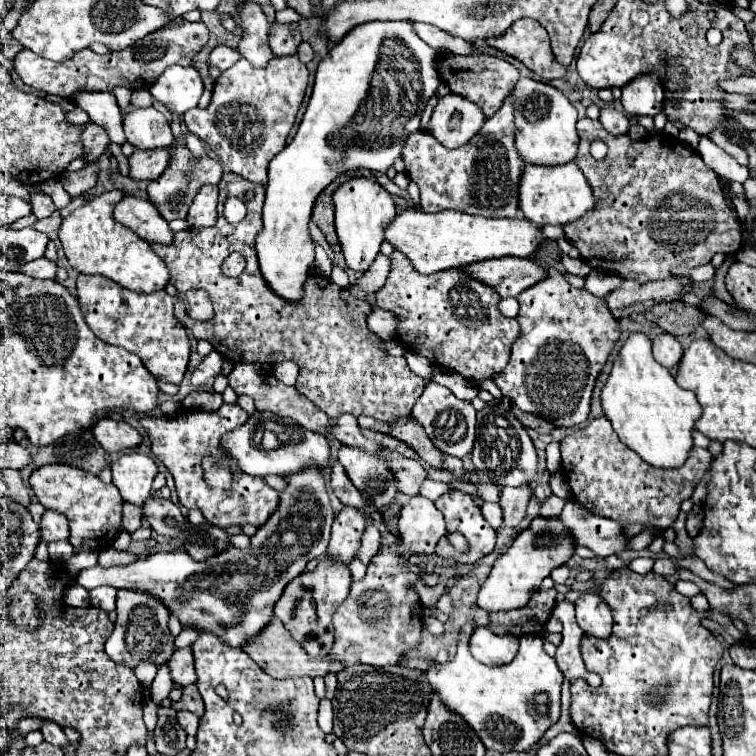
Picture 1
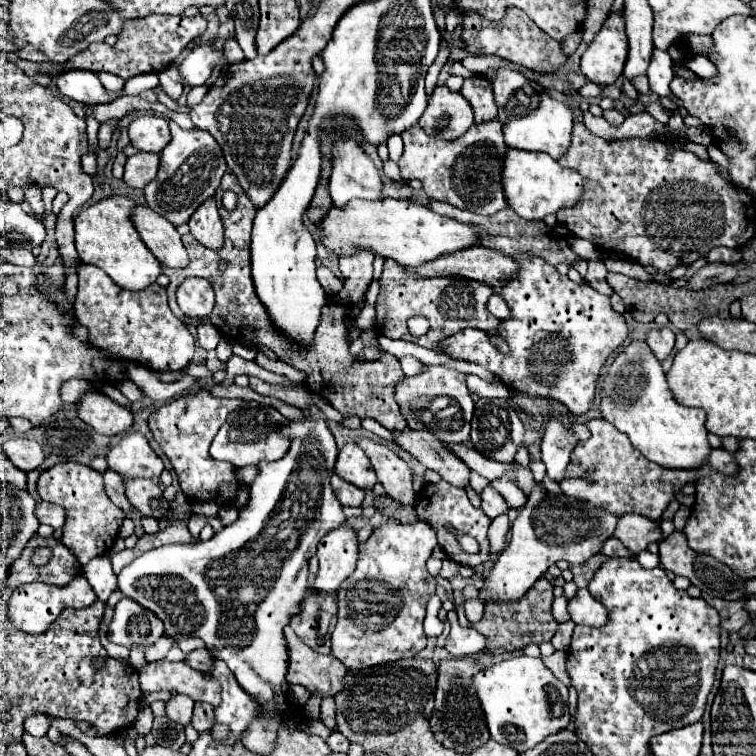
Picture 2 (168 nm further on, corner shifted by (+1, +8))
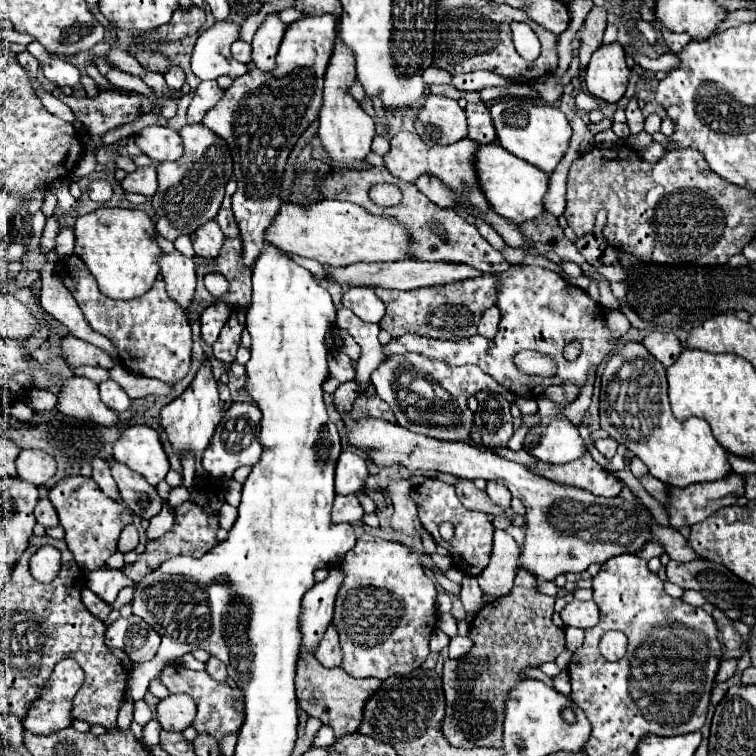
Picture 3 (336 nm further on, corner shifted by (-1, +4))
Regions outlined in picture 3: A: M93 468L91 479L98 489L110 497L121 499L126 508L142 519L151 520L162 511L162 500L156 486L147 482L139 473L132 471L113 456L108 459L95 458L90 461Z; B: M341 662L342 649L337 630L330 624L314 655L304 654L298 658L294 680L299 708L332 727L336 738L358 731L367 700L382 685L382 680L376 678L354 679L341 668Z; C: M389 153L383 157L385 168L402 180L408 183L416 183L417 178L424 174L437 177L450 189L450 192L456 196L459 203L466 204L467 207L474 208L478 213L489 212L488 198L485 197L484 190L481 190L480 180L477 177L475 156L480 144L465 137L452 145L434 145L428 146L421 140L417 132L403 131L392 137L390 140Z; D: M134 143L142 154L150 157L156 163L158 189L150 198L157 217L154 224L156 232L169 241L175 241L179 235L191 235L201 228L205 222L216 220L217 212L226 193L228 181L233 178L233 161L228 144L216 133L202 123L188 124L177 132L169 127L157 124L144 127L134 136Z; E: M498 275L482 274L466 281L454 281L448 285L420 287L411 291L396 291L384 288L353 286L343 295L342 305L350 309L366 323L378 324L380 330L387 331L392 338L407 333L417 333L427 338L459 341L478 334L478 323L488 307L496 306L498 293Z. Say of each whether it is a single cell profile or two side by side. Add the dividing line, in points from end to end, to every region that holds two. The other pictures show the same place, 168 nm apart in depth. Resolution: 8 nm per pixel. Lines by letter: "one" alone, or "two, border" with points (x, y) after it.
A: two, border (106, 459), (110, 475), (118, 489), (120, 498)
B: two, border (314, 655), (325, 666), (340, 666)
C: one
D: two, border (179, 132), (178, 135), (183, 143), (181, 156), (176, 160), (164, 160), (156, 165)
E: two, border (374, 288), (374, 293), (385, 307), (385, 312), (378, 321), (378, 324)

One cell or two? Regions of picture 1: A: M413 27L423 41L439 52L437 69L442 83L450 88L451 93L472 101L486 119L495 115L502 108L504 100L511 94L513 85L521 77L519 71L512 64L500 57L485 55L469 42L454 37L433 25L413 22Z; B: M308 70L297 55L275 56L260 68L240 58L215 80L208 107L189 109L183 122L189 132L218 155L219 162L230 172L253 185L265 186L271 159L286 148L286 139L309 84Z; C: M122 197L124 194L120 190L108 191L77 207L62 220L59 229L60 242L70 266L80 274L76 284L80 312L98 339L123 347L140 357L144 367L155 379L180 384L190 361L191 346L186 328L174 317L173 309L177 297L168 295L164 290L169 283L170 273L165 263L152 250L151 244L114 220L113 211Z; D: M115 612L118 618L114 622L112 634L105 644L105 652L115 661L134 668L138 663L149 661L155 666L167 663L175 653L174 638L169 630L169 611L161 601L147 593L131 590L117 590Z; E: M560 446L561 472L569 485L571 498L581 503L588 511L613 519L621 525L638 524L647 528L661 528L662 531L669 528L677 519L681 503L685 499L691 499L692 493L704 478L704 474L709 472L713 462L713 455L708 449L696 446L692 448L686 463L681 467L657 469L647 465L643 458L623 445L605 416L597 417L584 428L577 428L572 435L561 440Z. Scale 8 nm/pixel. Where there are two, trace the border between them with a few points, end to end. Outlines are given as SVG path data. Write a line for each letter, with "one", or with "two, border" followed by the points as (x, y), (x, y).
A: two, border (475, 48), (474, 53), (468, 55), (455, 54), (447, 50), (439, 54)
B: one
C: two, border (80, 274), (101, 274), (136, 292), (146, 293), (158, 289), (163, 290)
D: one
E: one

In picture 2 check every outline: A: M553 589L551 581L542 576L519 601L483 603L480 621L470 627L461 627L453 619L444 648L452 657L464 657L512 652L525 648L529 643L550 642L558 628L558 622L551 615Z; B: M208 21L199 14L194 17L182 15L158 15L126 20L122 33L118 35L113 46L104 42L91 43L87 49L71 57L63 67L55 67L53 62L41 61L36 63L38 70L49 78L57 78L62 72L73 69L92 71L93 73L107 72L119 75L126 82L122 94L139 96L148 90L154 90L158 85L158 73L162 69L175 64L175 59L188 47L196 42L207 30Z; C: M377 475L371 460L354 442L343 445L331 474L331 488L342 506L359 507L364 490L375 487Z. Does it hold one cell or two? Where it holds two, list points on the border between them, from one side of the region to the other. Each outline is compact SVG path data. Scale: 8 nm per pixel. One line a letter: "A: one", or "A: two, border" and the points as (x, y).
A: two, border (471, 626), (486, 638), (486, 646), (482, 653)
B: two, border (157, 74), (146, 72), (136, 74), (125, 80)
C: two, border (334, 472), (344, 480), (348, 480), (363, 490)

